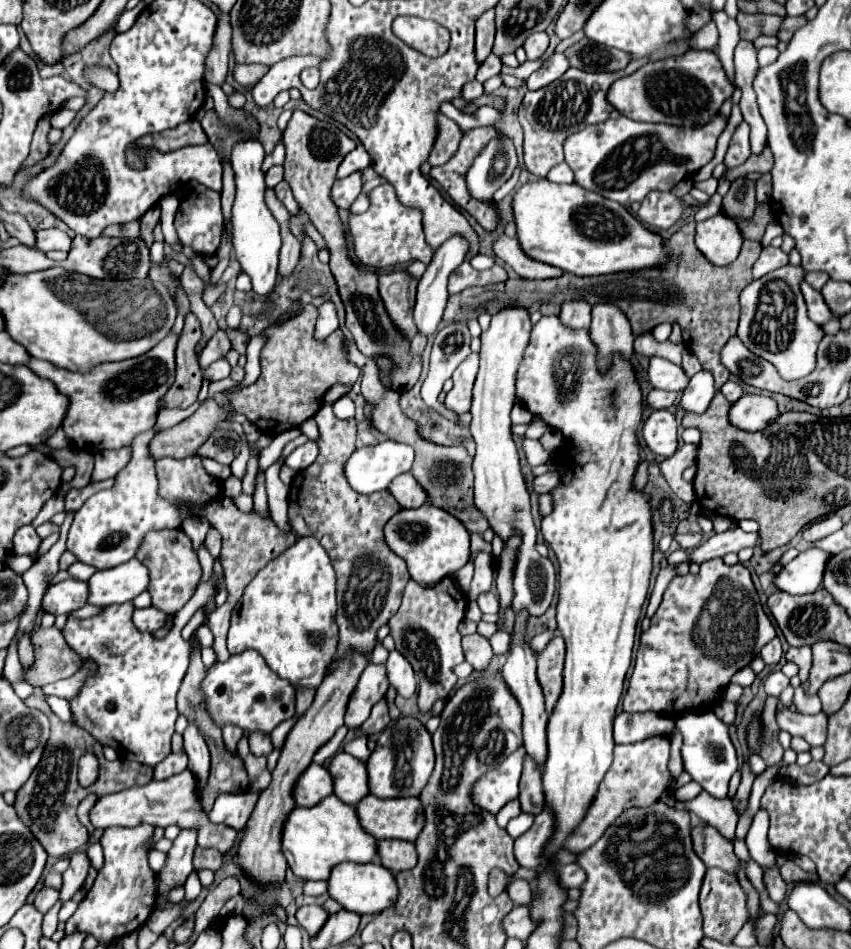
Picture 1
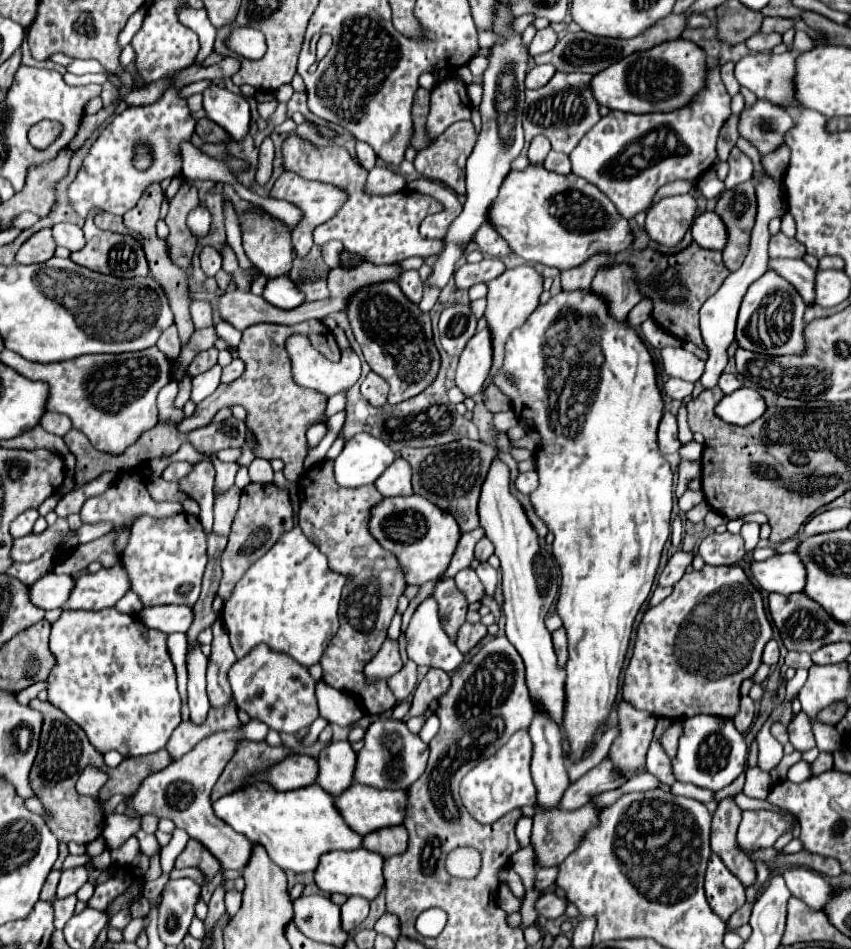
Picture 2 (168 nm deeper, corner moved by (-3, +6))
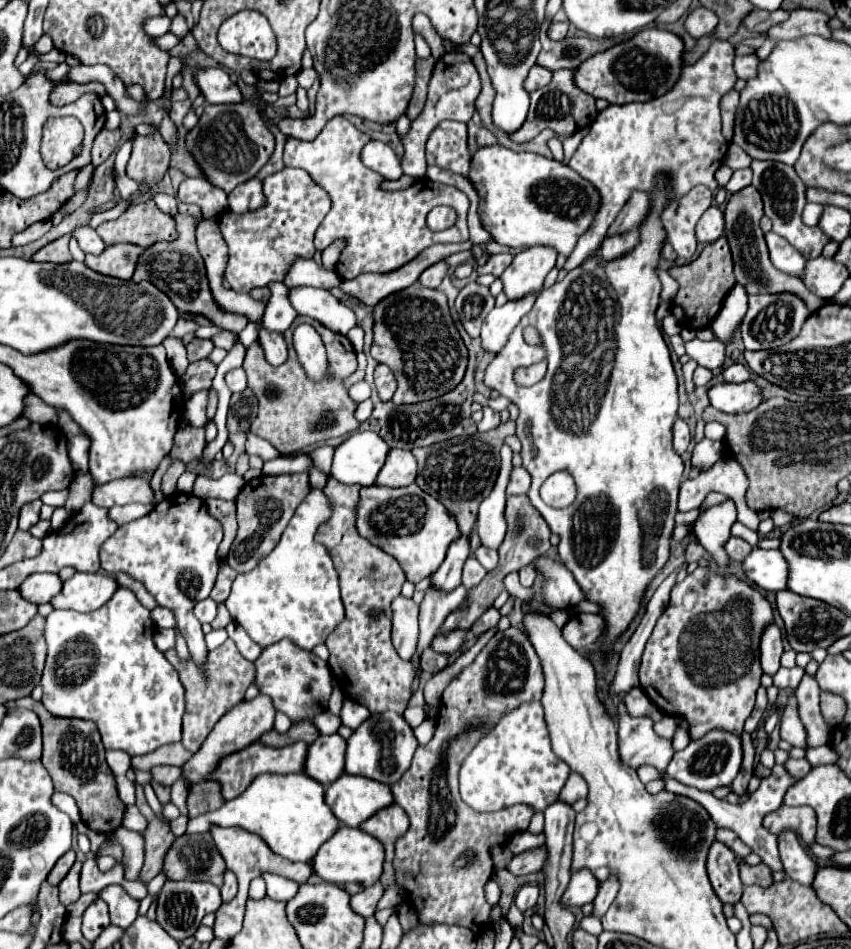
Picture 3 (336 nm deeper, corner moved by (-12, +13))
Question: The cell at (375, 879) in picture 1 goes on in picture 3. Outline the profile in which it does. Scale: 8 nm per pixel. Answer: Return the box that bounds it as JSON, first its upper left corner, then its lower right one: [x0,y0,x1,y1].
[313,827,385,887]

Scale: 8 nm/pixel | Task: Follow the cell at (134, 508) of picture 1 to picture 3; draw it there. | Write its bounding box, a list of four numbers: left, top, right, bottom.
[93,479,153,507]

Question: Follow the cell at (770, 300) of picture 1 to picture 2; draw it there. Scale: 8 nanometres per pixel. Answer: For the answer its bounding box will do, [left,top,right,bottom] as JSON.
[736,270,806,356]

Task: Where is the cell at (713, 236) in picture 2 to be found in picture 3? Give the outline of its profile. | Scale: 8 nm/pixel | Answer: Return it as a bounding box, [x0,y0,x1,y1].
[697,205,725,243]

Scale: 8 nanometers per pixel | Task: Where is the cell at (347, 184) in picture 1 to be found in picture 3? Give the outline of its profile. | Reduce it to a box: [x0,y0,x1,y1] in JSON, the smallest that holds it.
[219,167,331,291]

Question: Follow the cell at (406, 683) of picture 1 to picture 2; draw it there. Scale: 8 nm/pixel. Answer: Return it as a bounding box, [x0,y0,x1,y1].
[406,598,464,674]

